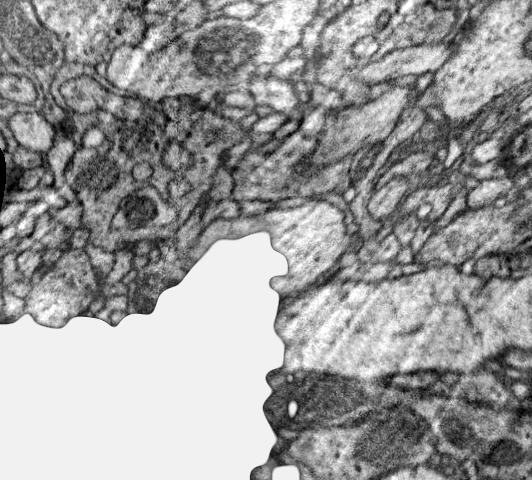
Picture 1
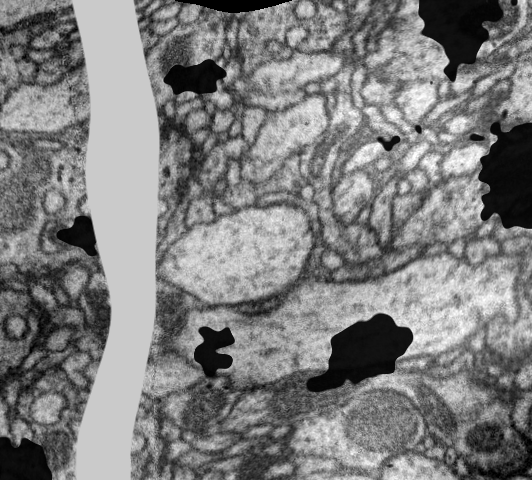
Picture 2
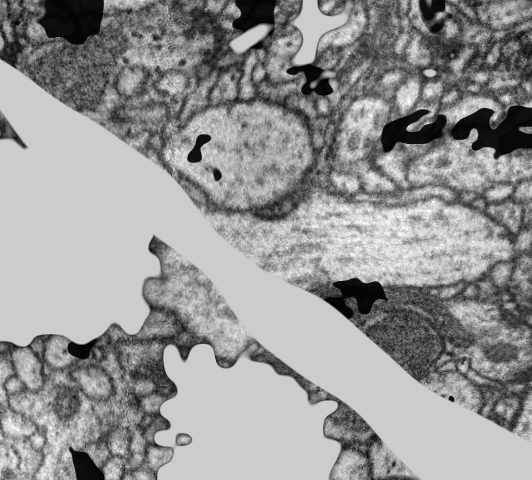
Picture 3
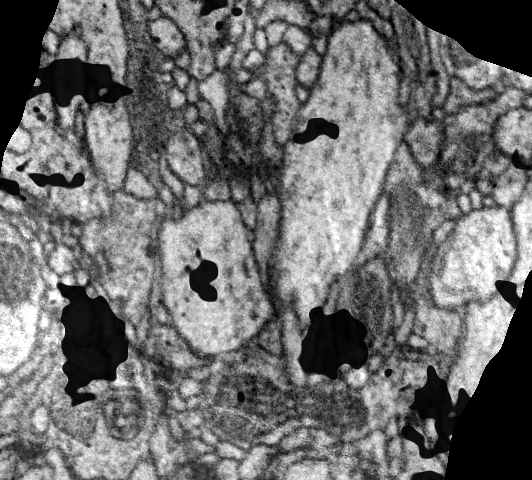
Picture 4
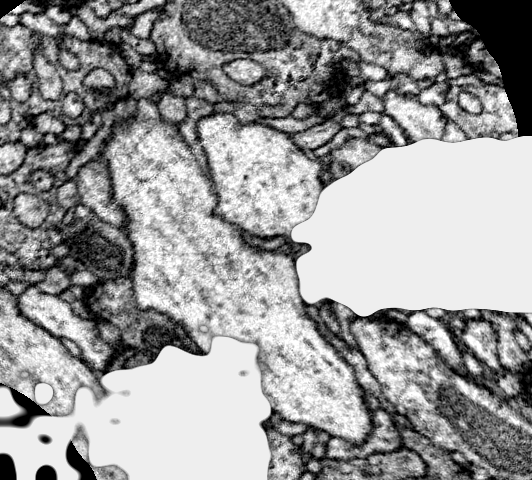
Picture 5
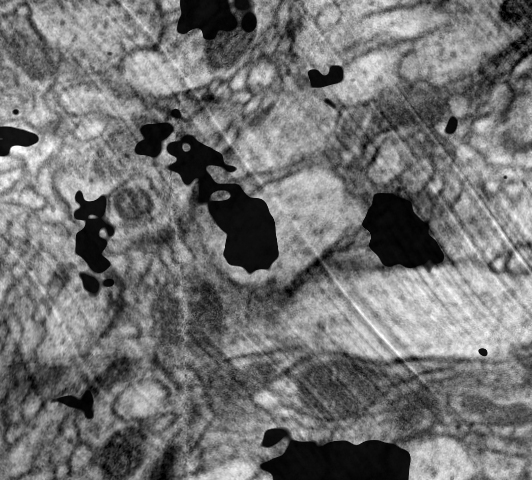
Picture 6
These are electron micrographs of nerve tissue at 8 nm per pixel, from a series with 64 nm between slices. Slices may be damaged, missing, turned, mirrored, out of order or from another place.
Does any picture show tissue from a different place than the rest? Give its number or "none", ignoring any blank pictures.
none

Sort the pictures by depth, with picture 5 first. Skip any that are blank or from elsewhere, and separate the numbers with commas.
5, 3, 2, 1, 6, 4

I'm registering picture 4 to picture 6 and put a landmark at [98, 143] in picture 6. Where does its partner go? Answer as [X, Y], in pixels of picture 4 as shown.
[55, 425]

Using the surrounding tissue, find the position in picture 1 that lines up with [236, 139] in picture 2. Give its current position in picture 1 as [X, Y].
[291, 138]

